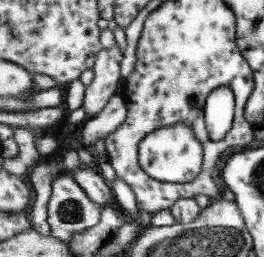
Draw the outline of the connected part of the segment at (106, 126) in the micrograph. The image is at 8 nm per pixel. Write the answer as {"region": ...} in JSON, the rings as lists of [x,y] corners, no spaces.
{"region":[[[120,93],[114,94],[98,115],[85,120],[81,133],[84,147],[91,150],[96,141],[107,139],[126,121],[128,114],[129,109],[125,99]]]}

